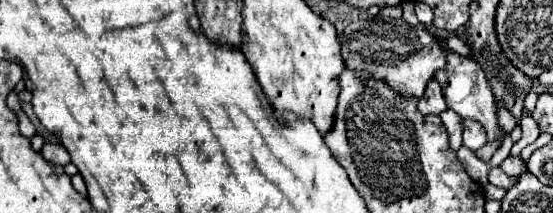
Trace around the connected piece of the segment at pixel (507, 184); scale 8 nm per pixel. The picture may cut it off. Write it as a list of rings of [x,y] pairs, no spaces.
[[[495,167],[495,169],[491,169],[491,173],[489,173],[489,183],[507,191],[507,189],[511,189],[511,187],[517,185],[517,177],[509,177],[509,175],[505,175],[499,167]]]

